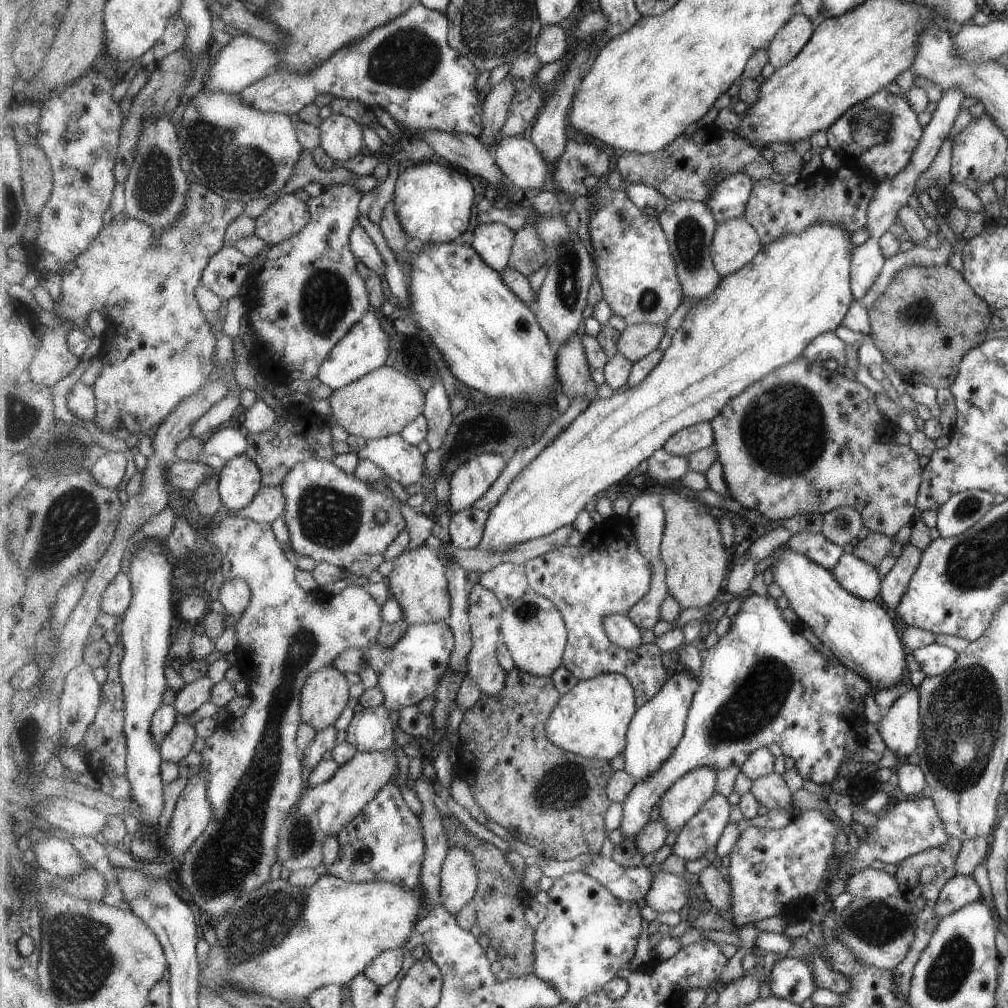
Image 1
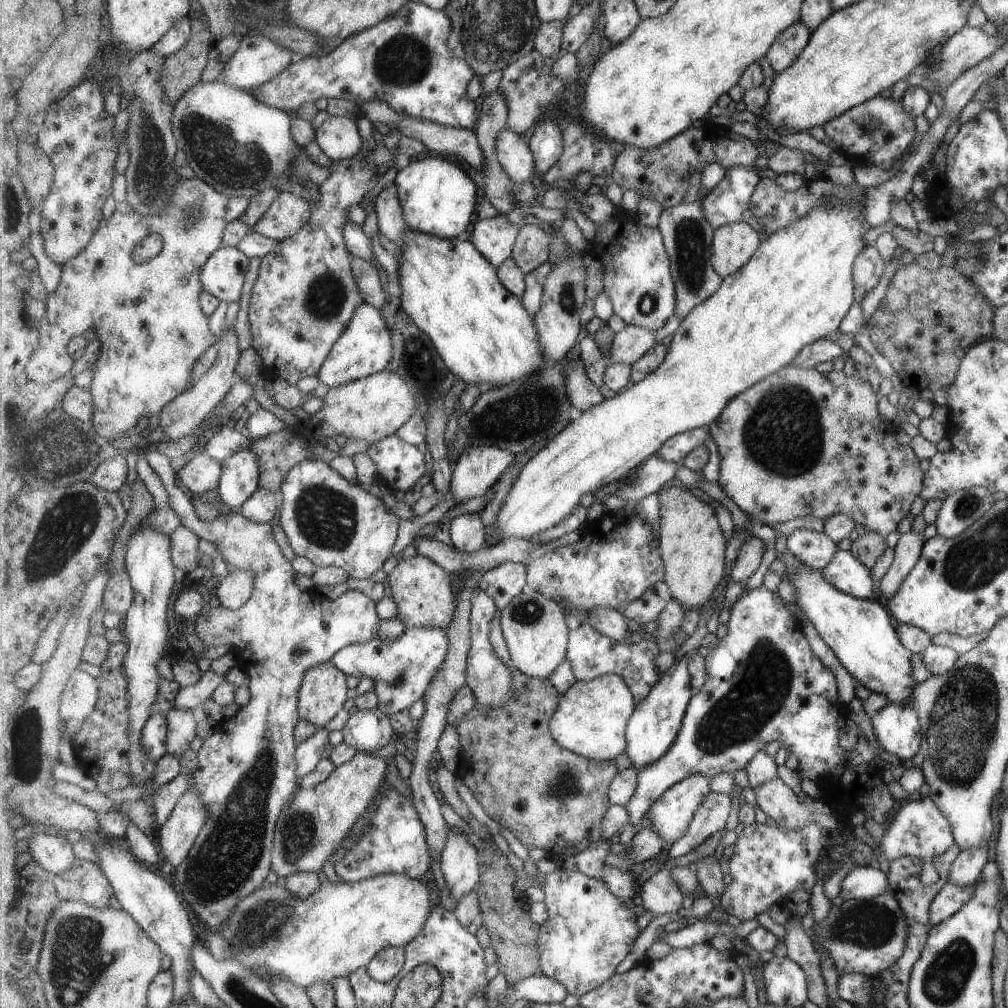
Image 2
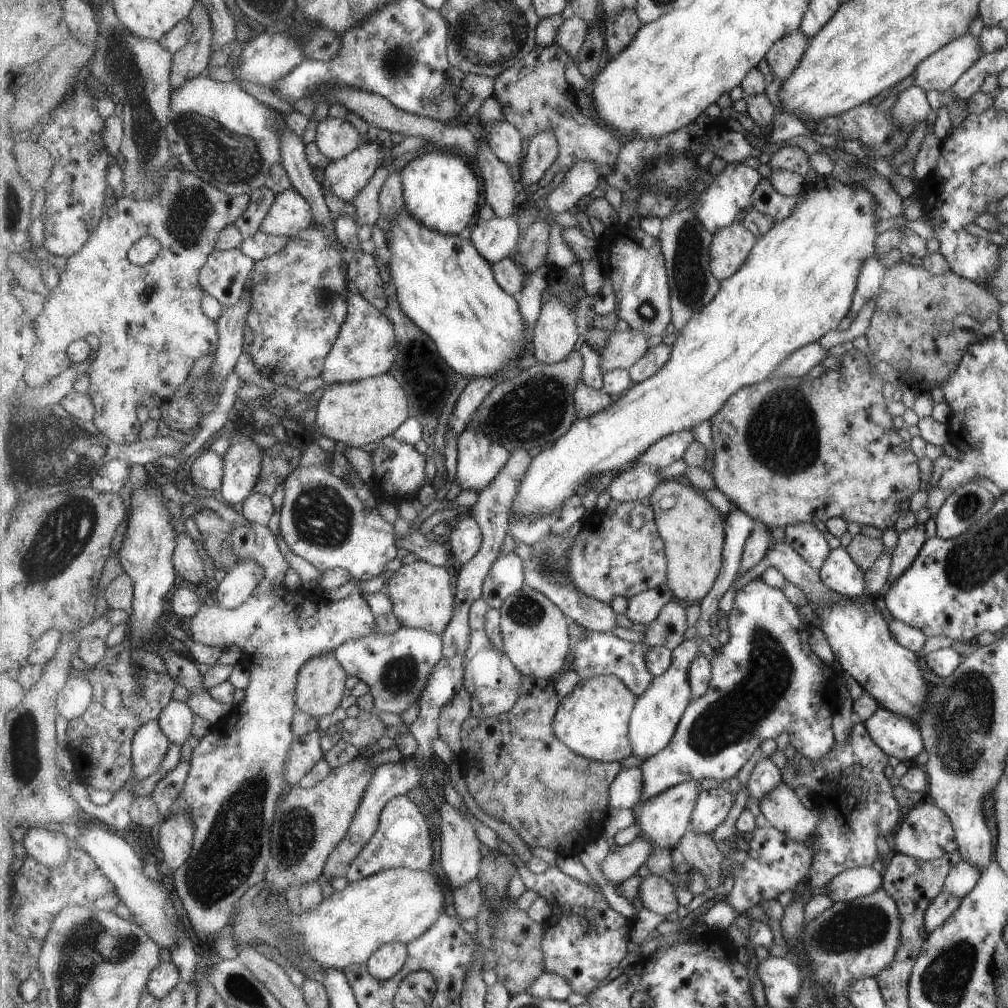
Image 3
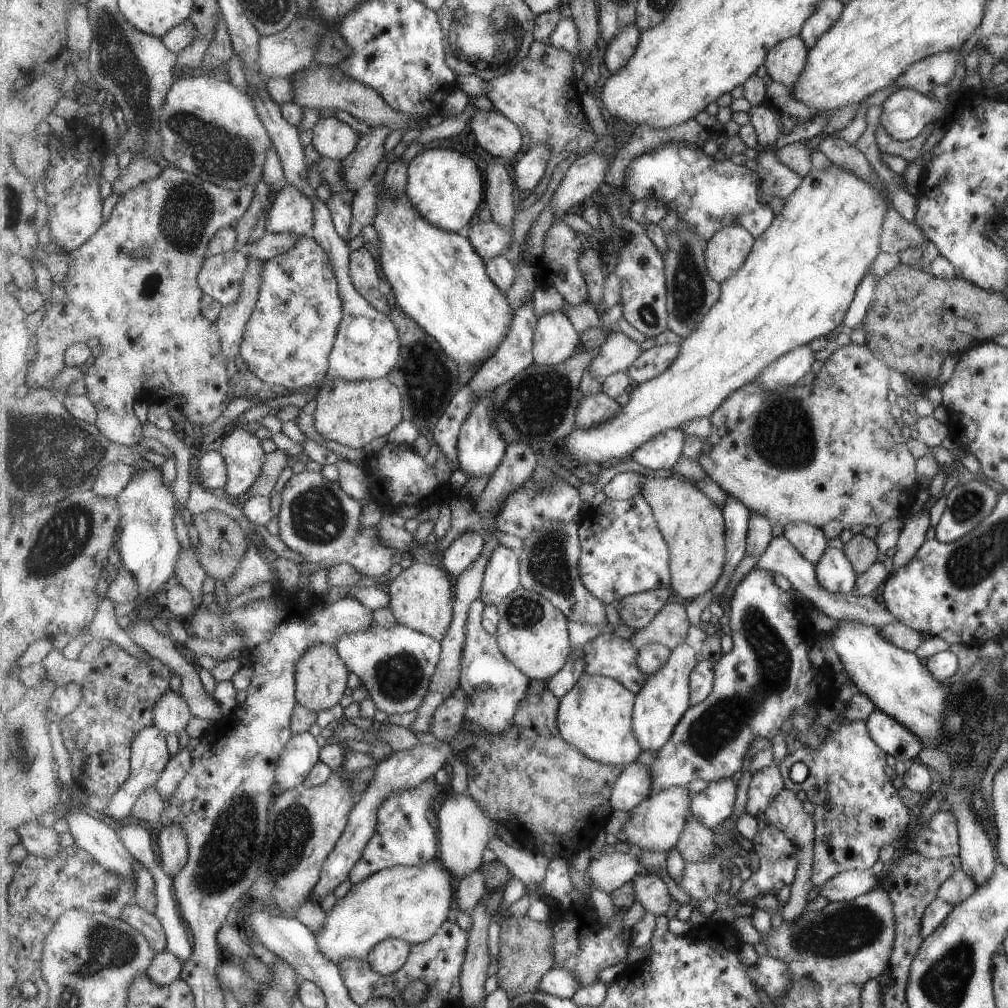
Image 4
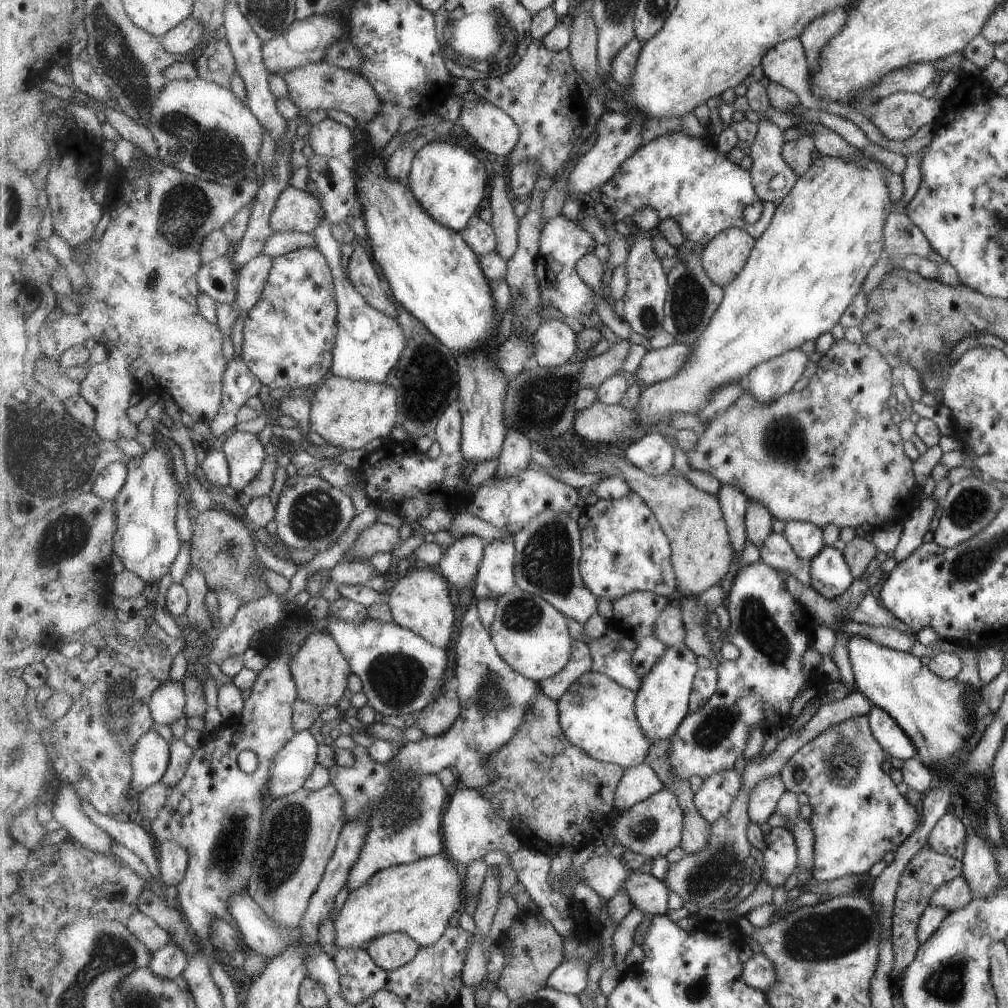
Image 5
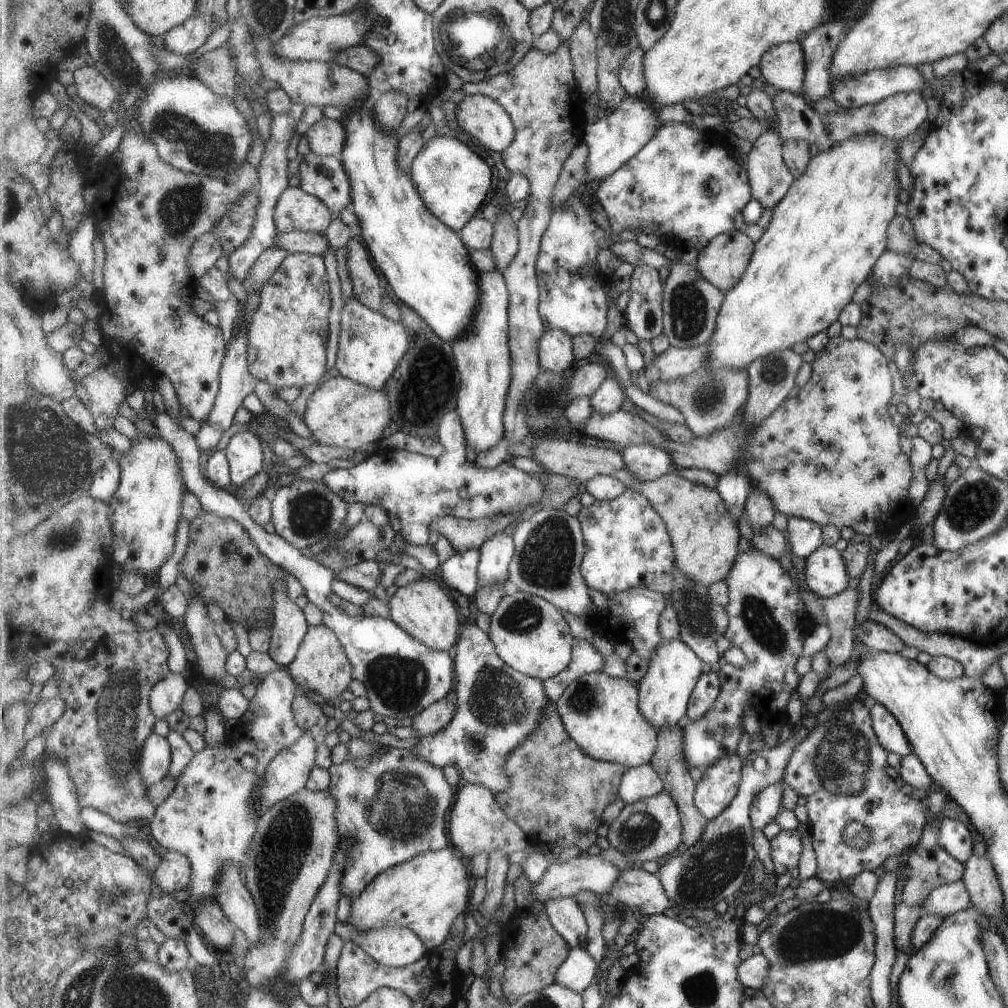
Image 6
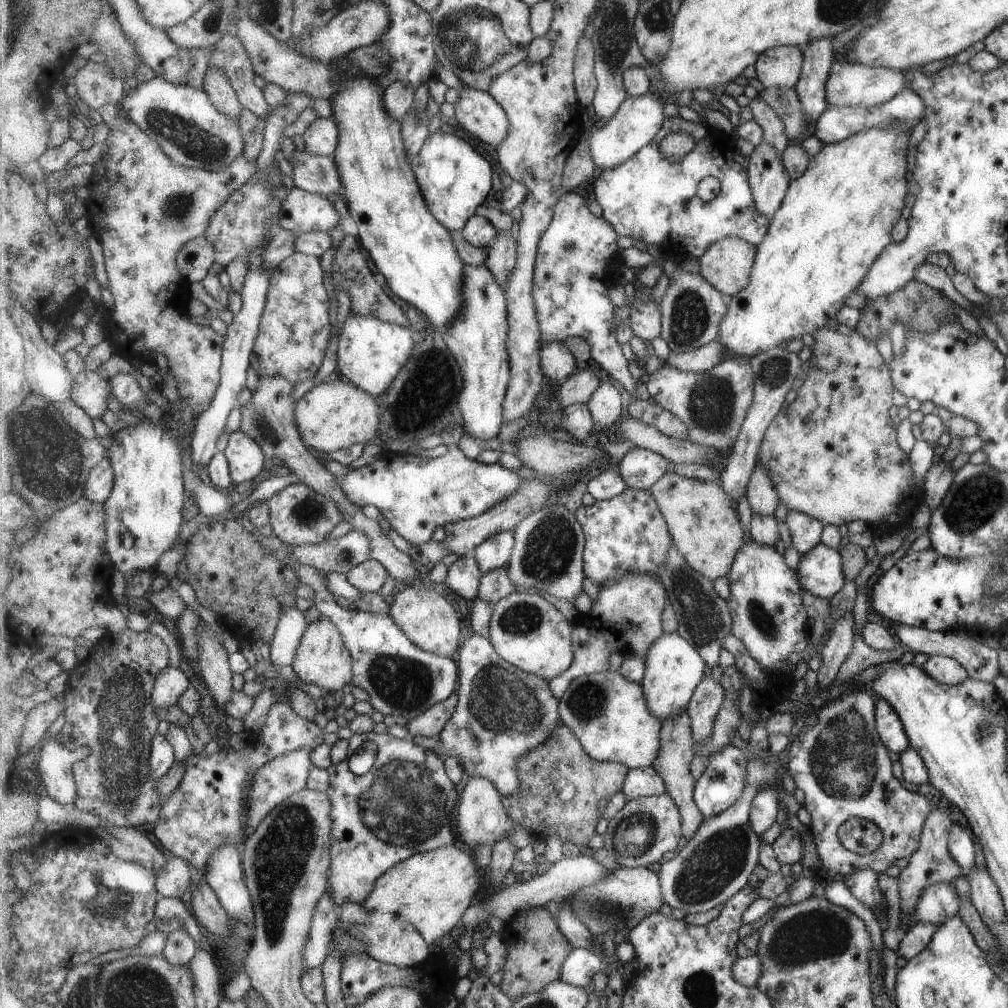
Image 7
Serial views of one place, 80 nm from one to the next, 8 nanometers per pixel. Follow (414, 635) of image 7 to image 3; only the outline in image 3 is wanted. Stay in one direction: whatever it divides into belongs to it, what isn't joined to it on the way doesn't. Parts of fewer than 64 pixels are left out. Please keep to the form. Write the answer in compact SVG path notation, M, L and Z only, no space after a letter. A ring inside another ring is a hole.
M417 559L409 565L401 566L390 578L388 585L393 612L402 626L425 629L441 636L448 629L456 610L456 592L453 592L453 580L445 566Z

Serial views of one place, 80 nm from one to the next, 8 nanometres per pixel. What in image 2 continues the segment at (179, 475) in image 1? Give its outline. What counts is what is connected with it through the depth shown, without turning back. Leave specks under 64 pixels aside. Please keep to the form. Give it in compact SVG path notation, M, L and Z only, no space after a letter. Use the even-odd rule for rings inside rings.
M198 451L195 458L184 465L177 474L179 484L183 484L193 493L204 495L208 490L215 490L220 485L222 461Z

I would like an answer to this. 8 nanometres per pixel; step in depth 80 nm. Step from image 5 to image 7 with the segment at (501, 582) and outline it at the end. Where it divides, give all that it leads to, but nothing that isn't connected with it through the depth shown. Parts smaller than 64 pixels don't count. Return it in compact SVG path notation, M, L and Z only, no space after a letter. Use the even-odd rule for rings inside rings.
M503 531L492 534L473 551L478 560L480 569L484 572L505 566L510 558L516 543L513 532Z

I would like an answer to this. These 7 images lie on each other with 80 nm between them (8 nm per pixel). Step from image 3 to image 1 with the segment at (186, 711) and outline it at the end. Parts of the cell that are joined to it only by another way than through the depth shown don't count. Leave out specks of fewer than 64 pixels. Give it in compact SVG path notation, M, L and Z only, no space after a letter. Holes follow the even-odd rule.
M179 715L173 730L169 732L160 746L162 758L174 763L183 760L193 750L197 737L196 725L189 722L187 715Z

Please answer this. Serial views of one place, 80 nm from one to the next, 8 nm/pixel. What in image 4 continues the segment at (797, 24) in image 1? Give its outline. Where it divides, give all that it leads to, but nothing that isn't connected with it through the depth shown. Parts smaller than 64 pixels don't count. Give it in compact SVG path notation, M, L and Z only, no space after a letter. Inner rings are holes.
M801 36L787 38L769 52L763 68L773 81L793 87L801 77L807 55L808 46Z

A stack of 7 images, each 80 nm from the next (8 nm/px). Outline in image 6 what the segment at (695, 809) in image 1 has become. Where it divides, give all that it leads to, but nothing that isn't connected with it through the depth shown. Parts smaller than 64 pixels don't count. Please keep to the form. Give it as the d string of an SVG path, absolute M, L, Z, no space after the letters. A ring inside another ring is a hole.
M667 790L651 798L625 804L618 816L608 826L609 831L606 838L610 848L624 852L635 865L659 860L663 856L675 855L681 842L684 842L682 812Z

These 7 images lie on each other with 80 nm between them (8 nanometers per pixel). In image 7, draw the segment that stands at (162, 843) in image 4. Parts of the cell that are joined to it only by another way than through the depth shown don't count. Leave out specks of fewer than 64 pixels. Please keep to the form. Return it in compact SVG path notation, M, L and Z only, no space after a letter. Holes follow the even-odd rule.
M170 856L170 861L158 872L157 888L161 897L183 898L191 886L191 868L183 857Z

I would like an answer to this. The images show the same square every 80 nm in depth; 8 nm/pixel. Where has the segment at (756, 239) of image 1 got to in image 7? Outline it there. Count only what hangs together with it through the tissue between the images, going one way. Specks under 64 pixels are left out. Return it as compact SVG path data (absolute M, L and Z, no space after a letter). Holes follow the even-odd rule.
M722 238L714 242L699 259L701 275L717 290L734 297L749 286L757 253L758 246L746 240Z

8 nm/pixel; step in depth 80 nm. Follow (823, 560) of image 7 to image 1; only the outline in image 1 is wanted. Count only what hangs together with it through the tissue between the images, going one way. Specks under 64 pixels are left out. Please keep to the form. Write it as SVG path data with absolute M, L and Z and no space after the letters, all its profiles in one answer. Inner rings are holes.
M841 553L831 571L832 577L850 595L870 601L880 592L881 576L876 568L853 553Z

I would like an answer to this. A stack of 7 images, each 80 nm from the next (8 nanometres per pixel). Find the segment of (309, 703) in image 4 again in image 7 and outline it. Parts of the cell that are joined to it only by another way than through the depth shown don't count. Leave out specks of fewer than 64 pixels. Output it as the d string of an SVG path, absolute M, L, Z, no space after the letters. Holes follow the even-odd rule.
M323 616L307 625L291 666L303 682L316 684L327 693L337 695L340 695L345 684L351 684L354 673L352 654L345 644L340 628L330 618Z

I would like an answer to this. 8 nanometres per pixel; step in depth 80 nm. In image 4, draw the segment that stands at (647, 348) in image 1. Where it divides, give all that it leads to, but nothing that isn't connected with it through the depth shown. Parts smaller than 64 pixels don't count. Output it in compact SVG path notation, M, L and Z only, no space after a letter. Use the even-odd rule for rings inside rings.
M611 332L607 343L600 348L598 358L593 360L589 370L597 378L609 378L617 372L626 372L641 357L641 343L631 340L622 332Z

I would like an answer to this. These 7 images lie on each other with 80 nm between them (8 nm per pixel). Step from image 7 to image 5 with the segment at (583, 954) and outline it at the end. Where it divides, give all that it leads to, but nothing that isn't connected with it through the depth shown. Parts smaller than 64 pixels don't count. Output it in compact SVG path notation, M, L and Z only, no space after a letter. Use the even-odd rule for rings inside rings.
M581 958L566 960L549 976L547 987L579 996L588 989L589 969L589 964L583 962Z

